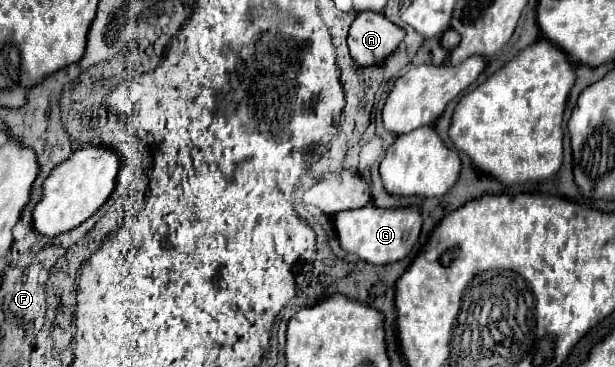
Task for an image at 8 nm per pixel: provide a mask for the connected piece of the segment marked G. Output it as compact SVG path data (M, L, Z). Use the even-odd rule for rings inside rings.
M372 203L354 211L340 211L334 217L334 229L340 241L340 247L346 253L360 257L372 265L386 265L404 259L414 247L422 227L422 217L418 207L398 207L398 209L380 209Z

